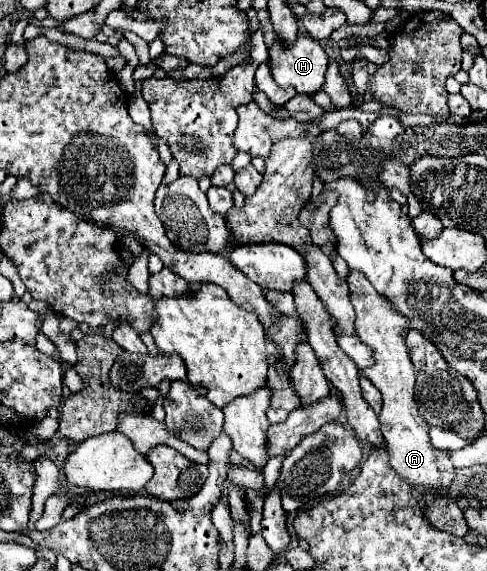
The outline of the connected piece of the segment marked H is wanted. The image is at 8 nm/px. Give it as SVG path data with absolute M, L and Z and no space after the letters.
M298 37L294 45L270 47L272 77L280 87L294 87L302 95L314 95L324 85L328 55L312 37Z

